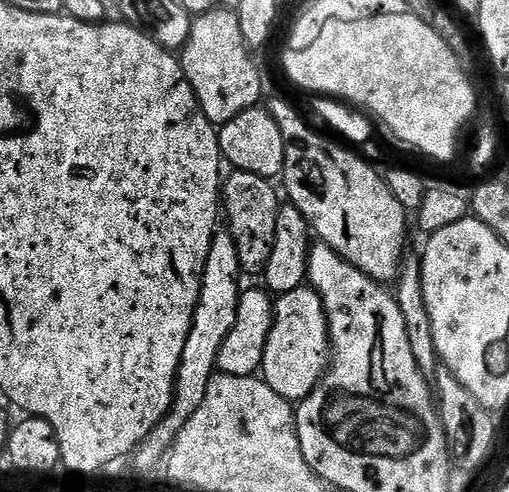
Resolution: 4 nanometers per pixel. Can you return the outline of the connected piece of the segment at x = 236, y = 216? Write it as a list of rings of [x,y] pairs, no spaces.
[[[232,169],[231,175],[226,175],[225,181],[221,186],[221,210],[225,215],[226,229],[233,236],[235,247],[237,248],[237,260],[239,261],[239,269],[244,275],[259,274],[266,275],[267,265],[273,256],[273,240],[277,236],[277,216],[279,215],[279,207],[281,205],[280,191],[275,191],[272,179],[262,178],[261,176],[253,176],[253,172],[245,172],[244,170]]]

